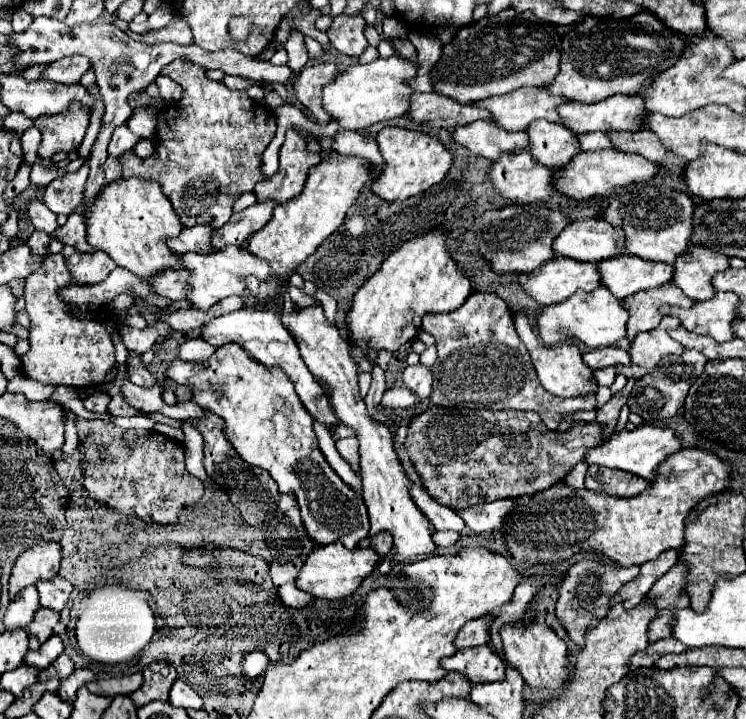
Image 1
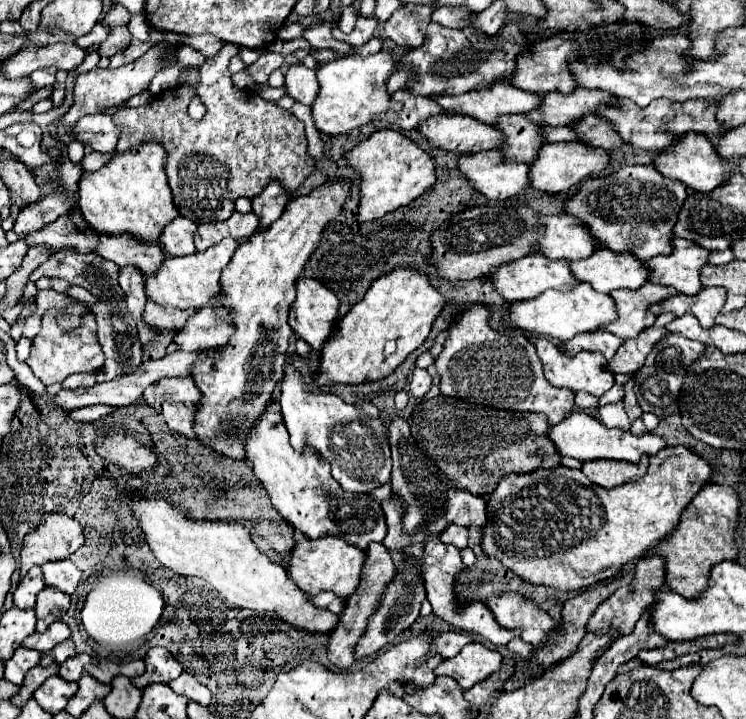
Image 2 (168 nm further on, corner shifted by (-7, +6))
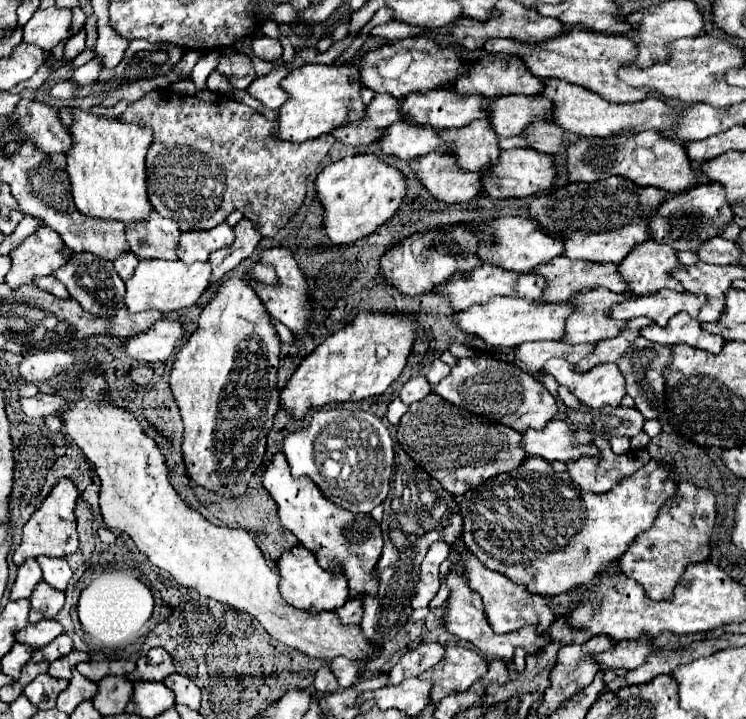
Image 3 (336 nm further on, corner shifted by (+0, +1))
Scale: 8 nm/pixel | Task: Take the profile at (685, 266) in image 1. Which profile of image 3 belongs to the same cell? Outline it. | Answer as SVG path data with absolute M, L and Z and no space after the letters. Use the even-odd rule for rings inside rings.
M646 240L618 264L618 274L628 284L628 290L636 294L652 294L662 288L684 292L682 284L670 276L676 266L678 258L672 248Z

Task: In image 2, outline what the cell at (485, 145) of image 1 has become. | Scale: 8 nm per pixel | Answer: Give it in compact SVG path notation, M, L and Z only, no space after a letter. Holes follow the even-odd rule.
M435 115L435 119L425 119L421 123L421 133L431 141L431 145L455 153L477 153L477 151L499 149L501 143L505 141L503 133L497 127L481 123L469 115Z

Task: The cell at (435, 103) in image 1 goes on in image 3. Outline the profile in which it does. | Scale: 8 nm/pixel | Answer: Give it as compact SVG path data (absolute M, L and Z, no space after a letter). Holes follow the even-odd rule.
M374 94L372 102L366 106L366 118L360 123L350 123L334 128L330 134L344 144L353 147L367 145L380 139L381 130L400 120L400 112L396 108L398 100L388 94Z

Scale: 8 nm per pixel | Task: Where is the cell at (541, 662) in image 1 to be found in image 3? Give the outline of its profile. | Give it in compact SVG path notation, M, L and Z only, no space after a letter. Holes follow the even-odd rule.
M466 546L464 548L456 548L456 552L458 552L458 564L462 566L462 574L468 578L470 588L482 596L486 620L488 620L488 624L492 626L492 630L496 634L508 634L512 630L520 630L522 626L534 626L538 632L544 632L556 620L552 610L548 608L544 596L530 594L526 590L526 586L514 584L504 574L488 570Z

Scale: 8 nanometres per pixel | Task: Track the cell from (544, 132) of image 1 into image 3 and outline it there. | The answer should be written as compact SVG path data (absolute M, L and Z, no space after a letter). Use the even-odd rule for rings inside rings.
M474 120L468 126L456 128L456 130L440 130L440 138L446 138L452 144L452 156L457 160L457 166L465 171L483 171L492 164L496 164L496 156L500 154L500 148L496 146L496 132L492 132L488 120Z

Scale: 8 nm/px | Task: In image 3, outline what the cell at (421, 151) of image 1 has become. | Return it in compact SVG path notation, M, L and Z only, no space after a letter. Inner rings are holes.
M374 154L352 156L328 164L318 174L314 190L320 206L324 208L322 224L332 244L352 244L372 234L378 226L394 216L406 194L404 176L400 176L396 168L378 160Z

